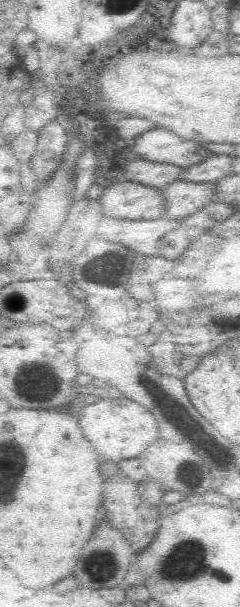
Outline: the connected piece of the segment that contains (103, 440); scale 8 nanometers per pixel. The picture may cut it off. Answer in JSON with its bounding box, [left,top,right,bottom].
[78,396,161,464]

